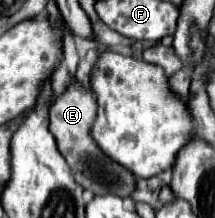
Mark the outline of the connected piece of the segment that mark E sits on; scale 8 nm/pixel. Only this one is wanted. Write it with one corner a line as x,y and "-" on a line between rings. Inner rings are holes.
71,85
61,97
55,99
55,103
49,109
49,131
53,133
57,141
59,153
65,157
73,179
93,195
117,195
121,199
131,197
137,181
135,175
129,169
121,169
119,163
115,163
111,157
105,157
101,153
99,145
91,137
91,127
97,117
97,103
91,91
85,91
79,85

